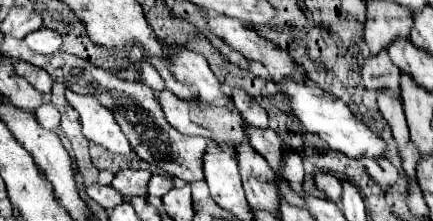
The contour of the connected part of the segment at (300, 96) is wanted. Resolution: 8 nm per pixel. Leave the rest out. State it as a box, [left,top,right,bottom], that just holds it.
[278,79,386,159]

